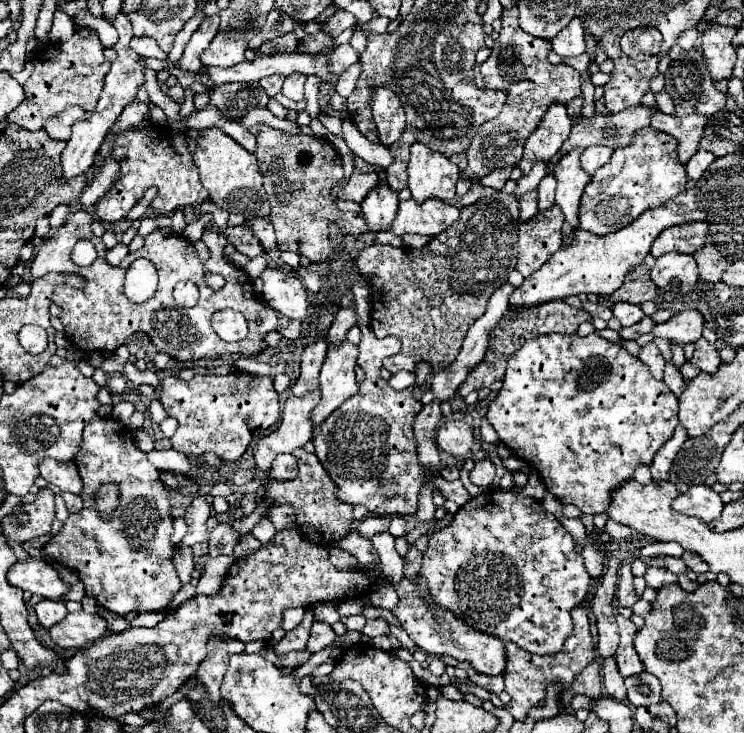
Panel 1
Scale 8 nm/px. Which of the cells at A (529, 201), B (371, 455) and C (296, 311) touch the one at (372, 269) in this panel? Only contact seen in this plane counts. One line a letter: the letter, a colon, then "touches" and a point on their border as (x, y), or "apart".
A: touches (519, 210)
B: touches (374, 333)
C: apart

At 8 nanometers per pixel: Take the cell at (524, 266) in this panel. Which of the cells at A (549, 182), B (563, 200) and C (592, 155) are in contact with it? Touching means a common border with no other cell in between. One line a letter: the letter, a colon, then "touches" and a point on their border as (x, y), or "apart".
A: touches (547, 208)
B: touches (561, 211)
C: apart

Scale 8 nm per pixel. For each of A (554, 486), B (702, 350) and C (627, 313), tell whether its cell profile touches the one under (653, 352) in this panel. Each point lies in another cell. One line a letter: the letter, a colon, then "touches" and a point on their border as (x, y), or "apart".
A: touches (648, 369)
B: apart
C: apart

